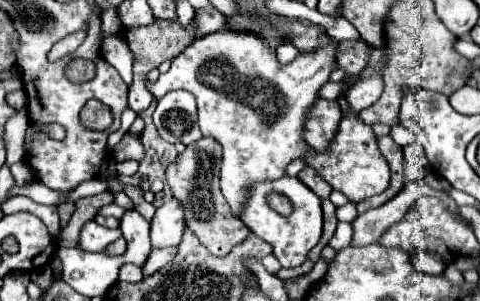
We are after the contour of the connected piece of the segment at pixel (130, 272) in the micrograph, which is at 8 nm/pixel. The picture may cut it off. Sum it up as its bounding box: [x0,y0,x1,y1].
[118,264,142,282]

